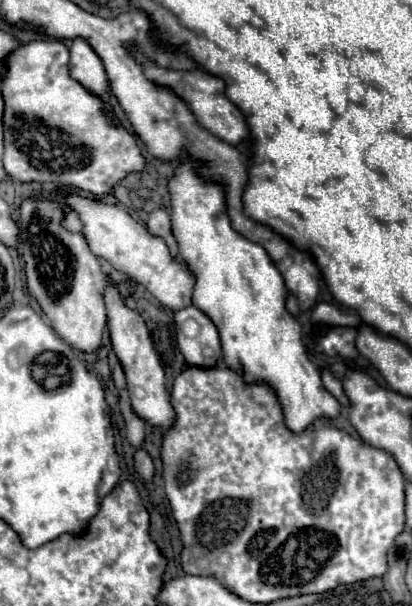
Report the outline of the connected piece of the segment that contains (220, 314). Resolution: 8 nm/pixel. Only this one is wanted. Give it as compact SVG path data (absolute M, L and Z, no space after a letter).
M180 164L174 178L170 180L170 198L172 198L172 234L178 242L182 262L194 276L192 304L200 308L216 324L226 366L242 372L244 382L248 384L266 384L270 390L274 390L282 406L284 422L294 434L304 432L314 420L322 416L326 420L330 420L330 416L338 416L341 410L340 402L328 390L324 390L320 372L308 360L306 348L302 344L300 324L286 310L286 288L280 272L272 268L272 262L268 260L268 254L264 252L262 246L252 244L236 230L232 230L224 206L222 186L198 178L198 174L194 172L194 164Z

